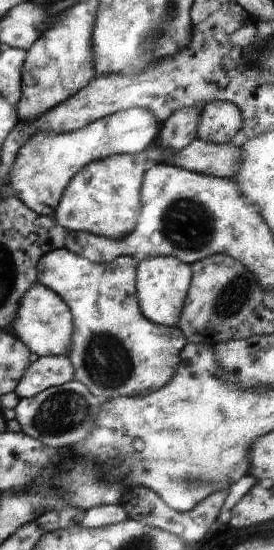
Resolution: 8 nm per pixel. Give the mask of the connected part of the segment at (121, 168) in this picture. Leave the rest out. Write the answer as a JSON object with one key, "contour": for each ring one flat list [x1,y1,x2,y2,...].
{"contour":[[144,151,139,154,118,154,111,158,94,161,74,176,61,196,61,202,55,209,52,219,57,221,69,233,83,231,110,239,124,239,133,233,137,225,138,215,141,213,141,191,145,182,145,175,154,167,155,163,145,156]]}

